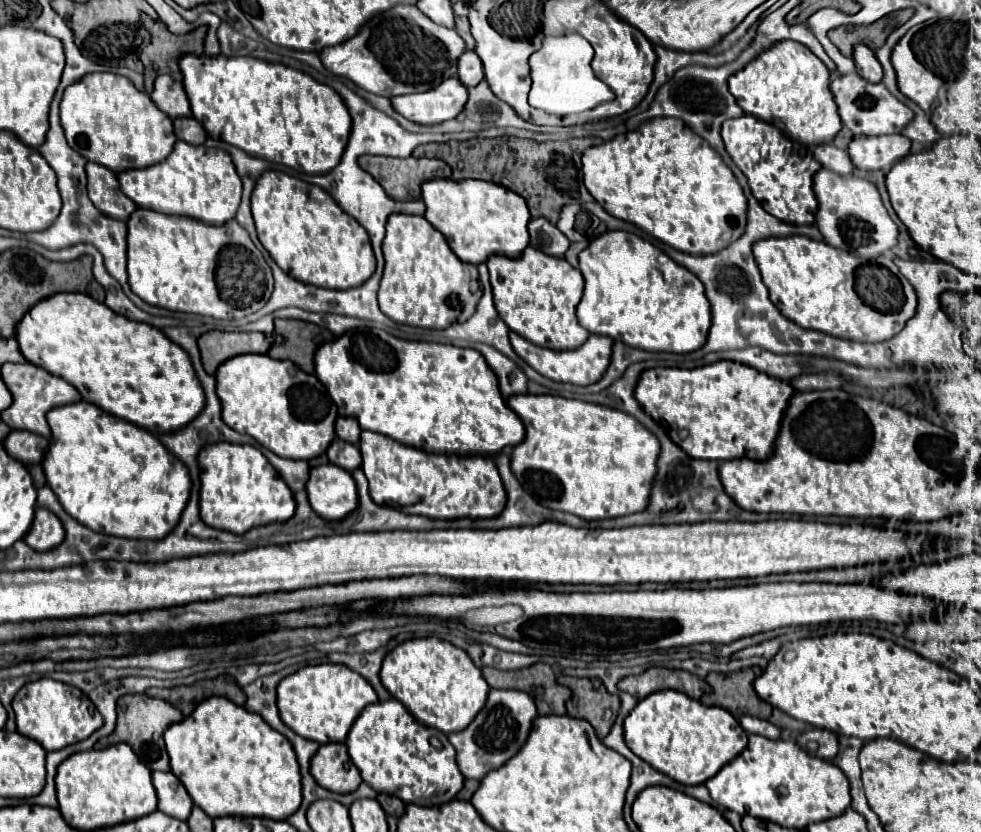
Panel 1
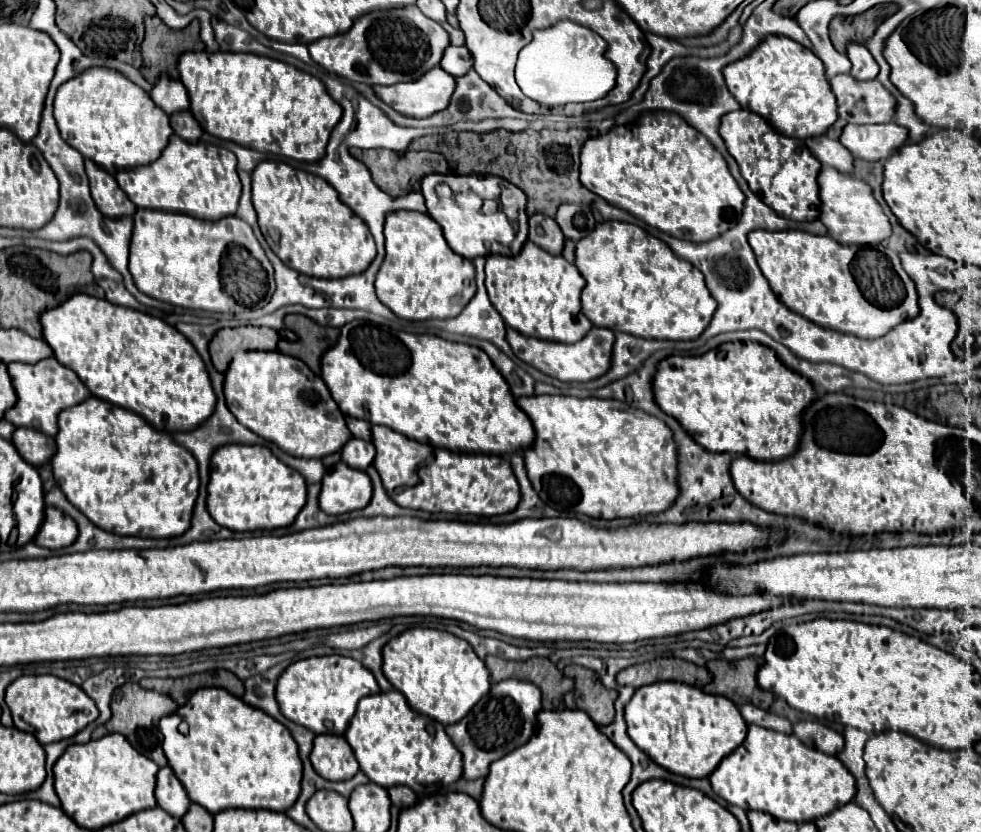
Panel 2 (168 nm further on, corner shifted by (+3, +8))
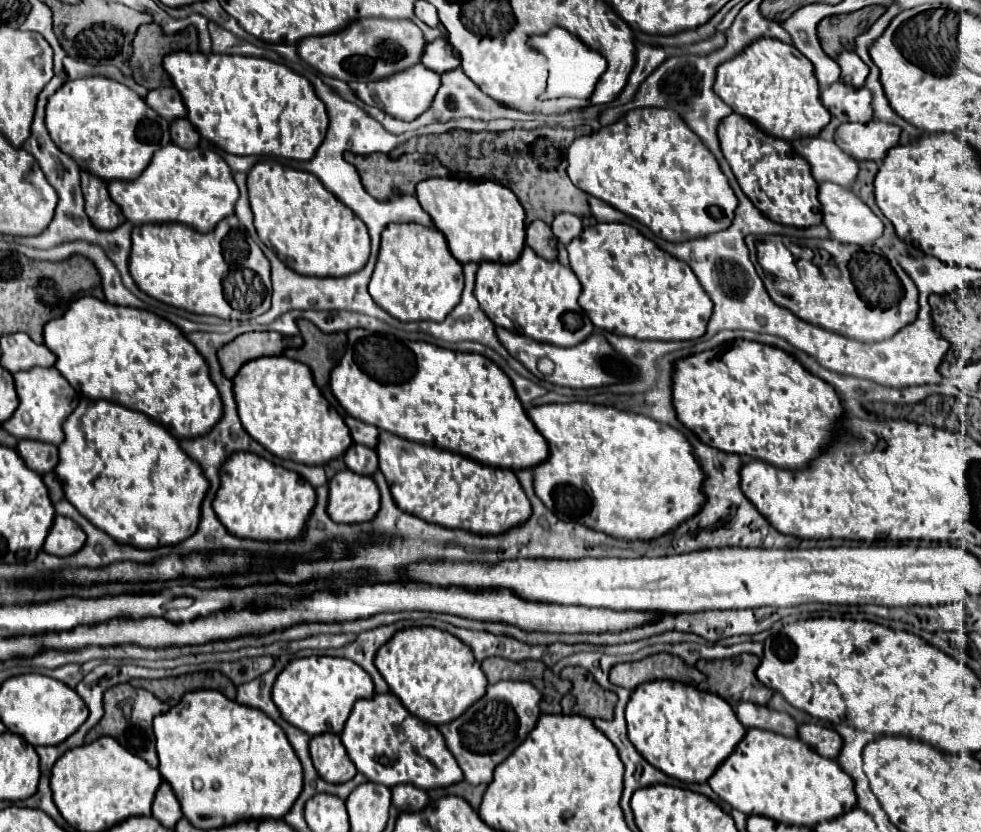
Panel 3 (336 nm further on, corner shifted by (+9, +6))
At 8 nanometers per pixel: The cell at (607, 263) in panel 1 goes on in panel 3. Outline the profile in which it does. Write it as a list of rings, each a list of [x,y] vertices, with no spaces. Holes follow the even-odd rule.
[[[623,223],[591,225],[567,245],[567,251],[571,269],[583,285],[579,305],[597,329],[659,341],[699,339],[705,333],[713,303],[695,273],[685,261],[661,251],[635,227]]]

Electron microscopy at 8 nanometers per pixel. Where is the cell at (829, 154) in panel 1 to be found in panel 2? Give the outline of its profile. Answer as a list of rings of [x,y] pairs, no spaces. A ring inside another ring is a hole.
[[[819,135],[819,137],[805,139],[805,145],[819,159],[821,165],[829,165],[839,173],[853,171],[853,155],[839,141],[833,141],[827,135]]]

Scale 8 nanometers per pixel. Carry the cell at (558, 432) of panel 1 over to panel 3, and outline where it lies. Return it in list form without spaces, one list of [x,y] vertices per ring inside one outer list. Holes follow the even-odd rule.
[[[583,401],[539,405],[531,407],[527,415],[549,445],[549,457],[533,469],[535,493],[563,521],[583,523],[619,539],[649,541],[675,529],[701,509],[705,499],[701,483],[705,477],[681,431],[639,413]]]

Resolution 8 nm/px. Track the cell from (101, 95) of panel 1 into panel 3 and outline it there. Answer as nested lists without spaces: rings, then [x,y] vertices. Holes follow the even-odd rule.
[[[99,75],[61,85],[49,97],[45,123],[53,143],[73,157],[83,171],[103,181],[137,179],[153,153],[169,143],[169,123],[163,117],[129,87]]]

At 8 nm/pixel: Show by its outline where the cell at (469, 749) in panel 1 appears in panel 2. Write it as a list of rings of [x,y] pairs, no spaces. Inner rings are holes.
[[[503,679],[503,681],[495,683],[491,687],[491,691],[461,721],[445,727],[447,735],[451,737],[451,741],[455,743],[459,753],[463,755],[463,777],[465,779],[487,777],[489,765],[493,761],[497,761],[497,759],[505,757],[507,753],[511,753],[513,749],[525,745],[531,739],[533,731],[535,731],[535,723],[537,723],[537,713],[539,711],[541,711],[541,691],[533,683],[519,681],[519,679]]]

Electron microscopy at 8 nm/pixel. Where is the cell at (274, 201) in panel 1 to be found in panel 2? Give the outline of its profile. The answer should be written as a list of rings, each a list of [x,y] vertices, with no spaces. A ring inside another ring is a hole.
[[[261,161],[253,171],[253,205],[257,207],[259,227],[269,243],[269,247],[275,251],[275,255],[295,271],[311,277],[347,277],[355,273],[363,273],[369,263],[375,259],[377,249],[373,235],[369,233],[369,227],[361,217],[357,217],[339,197],[337,191],[325,181],[311,173],[293,169],[287,163],[279,161]]]

